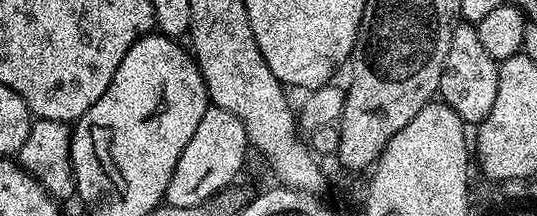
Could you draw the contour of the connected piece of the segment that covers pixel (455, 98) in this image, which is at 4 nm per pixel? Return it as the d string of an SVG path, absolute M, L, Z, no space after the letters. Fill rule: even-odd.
M466 22L456 23L439 83L438 95L442 103L448 104L463 119L464 125L477 126L489 114L489 110L493 110L498 81L499 64L488 54L485 46L481 46L478 31Z

